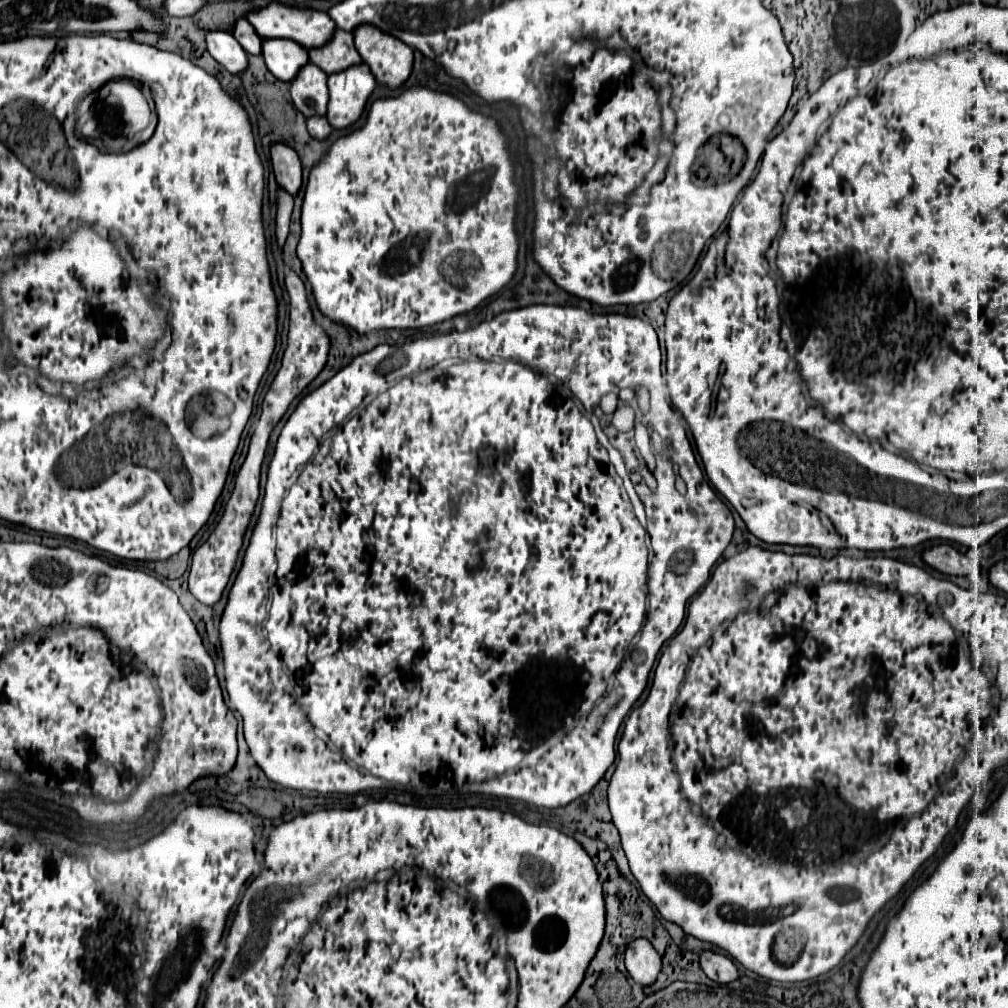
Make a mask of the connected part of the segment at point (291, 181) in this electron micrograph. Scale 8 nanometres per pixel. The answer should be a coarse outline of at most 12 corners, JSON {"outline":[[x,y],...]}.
{"outline":[[272,144],[278,186],[296,196],[302,164],[286,144]]}

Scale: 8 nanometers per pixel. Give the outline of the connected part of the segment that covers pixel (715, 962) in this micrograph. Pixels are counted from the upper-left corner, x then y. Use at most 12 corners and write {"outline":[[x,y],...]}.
{"outline":[[702,952],[700,966],[718,984],[738,980],[738,968],[724,954]]}

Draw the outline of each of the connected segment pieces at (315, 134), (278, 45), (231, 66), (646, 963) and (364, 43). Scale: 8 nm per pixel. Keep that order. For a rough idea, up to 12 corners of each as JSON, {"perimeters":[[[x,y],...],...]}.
{"perimeters":[[[308,118],[308,132],[316,140],[326,140],[332,132],[328,120]],[[262,40],[268,70],[292,82],[308,50],[290,40]],[[208,30],[210,56],[230,74],[246,70],[248,54],[232,34]],[[648,940],[626,950],[626,968],[634,982],[652,986],[662,960]],[[374,26],[354,42],[378,84],[410,78],[414,52]]]}

